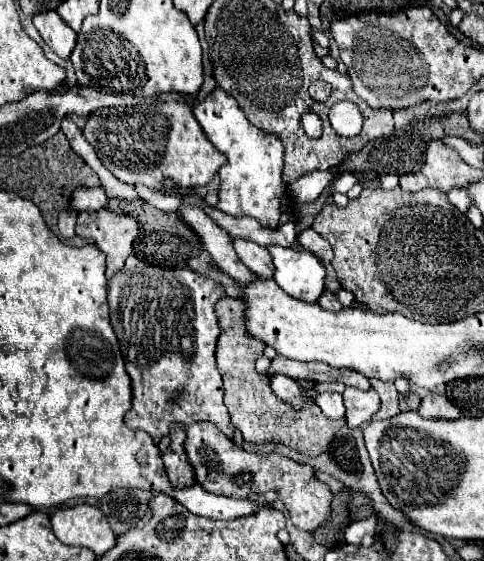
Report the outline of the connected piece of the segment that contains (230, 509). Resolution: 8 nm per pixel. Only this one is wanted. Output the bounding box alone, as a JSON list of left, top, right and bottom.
[183,483,259,519]

